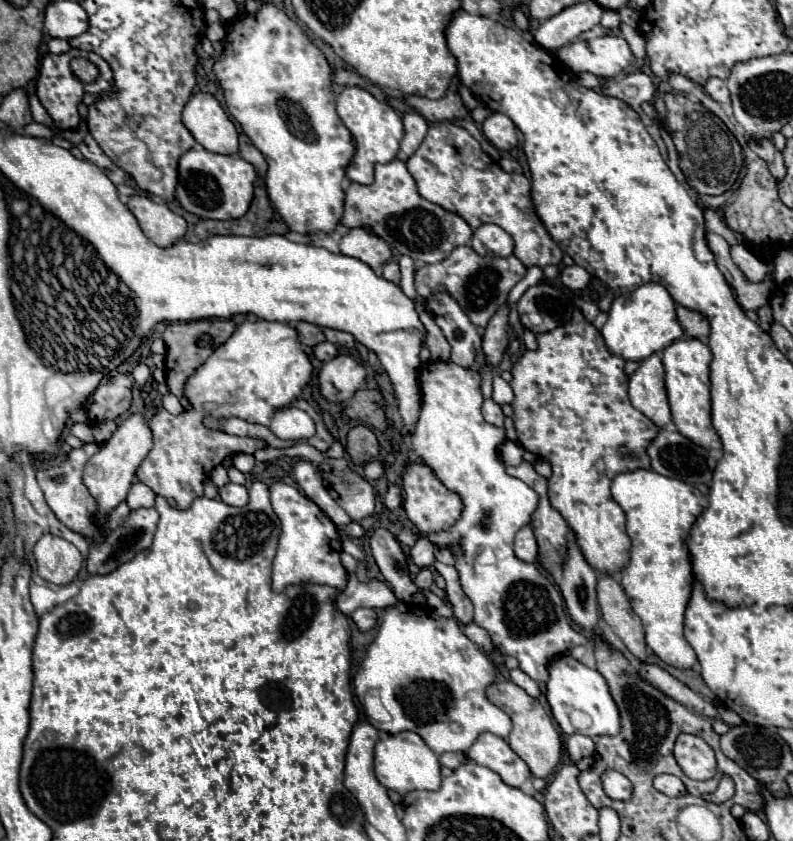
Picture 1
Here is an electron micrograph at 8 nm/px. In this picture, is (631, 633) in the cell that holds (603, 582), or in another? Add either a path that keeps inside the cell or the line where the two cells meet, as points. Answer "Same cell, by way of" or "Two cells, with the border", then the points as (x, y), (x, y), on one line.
Same cell, by way of (609, 609)

